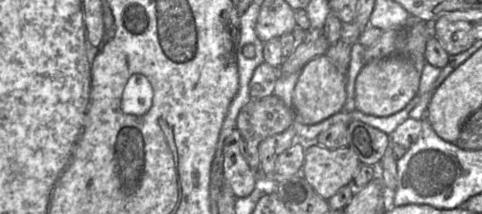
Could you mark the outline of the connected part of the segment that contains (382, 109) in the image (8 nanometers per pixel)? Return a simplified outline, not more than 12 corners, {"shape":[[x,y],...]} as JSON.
{"shape":[[388,57],[365,63],[356,110],[386,117],[418,93],[425,64]]}

